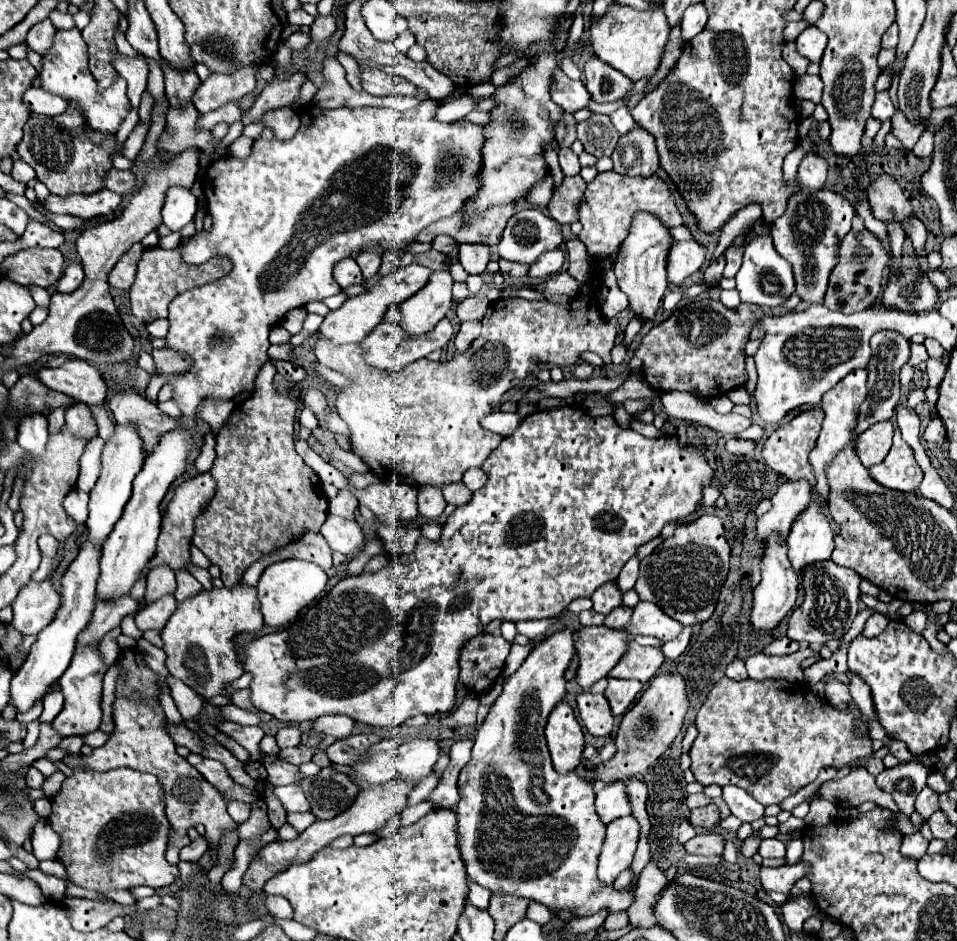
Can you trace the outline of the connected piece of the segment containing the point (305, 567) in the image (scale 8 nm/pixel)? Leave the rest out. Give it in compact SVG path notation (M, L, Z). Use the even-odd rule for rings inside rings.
M282 560L282 562L274 562L272 566L268 566L256 588L258 588L258 600L262 604L262 614L264 614L264 622L268 626L276 626L282 628L288 622L292 622L296 618L296 614L308 606L312 600L316 600L318 596L324 594L328 576L326 572L306 560Z

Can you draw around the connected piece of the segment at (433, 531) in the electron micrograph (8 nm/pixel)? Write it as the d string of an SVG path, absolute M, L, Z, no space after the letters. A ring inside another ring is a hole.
M428 522L428 524L422 524L420 526L422 530L422 536L428 538L428 540L440 540L440 532L442 532L442 526L438 522Z

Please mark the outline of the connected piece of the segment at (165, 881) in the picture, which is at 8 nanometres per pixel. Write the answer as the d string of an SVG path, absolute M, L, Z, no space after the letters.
M74 768L72 770L72 776L68 776L64 782L62 782L62 788L60 792L52 798L52 814L50 814L50 824L52 828L60 834L62 838L62 844L60 844L60 850L56 854L56 858L66 866L66 872L68 872L68 878L82 886L82 888L88 888L88 890L110 890L110 888L124 888L124 890L130 890L134 886L152 886L152 888L164 888L164 886L170 886L176 878L179 878L179 868L174 866L166 860L166 842L168 842L168 832L170 832L170 822L168 822L168 816L166 816L166 810L164 810L164 790L160 788L160 782L154 774L140 774L136 770L126 770L126 768L116 768L116 770L110 770L110 772L94 772L94 770L80 770L80 768Z

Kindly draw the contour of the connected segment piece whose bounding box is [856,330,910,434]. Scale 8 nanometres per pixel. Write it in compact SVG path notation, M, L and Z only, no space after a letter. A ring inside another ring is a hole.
M880 330L872 336L872 360L868 366L868 398L866 402L860 406L860 416L858 416L858 426L856 426L856 434L860 434L862 430L870 428L872 424L886 420L890 416L894 416L894 408L898 404L900 398L900 368L908 362L908 354L910 354L910 342L894 332L894 330Z

